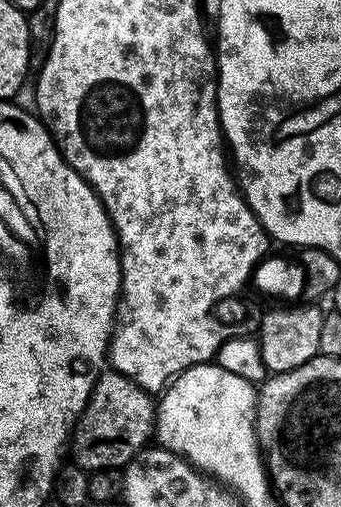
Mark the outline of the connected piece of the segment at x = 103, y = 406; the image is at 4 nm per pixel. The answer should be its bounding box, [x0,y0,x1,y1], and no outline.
[71,371,157,471]

